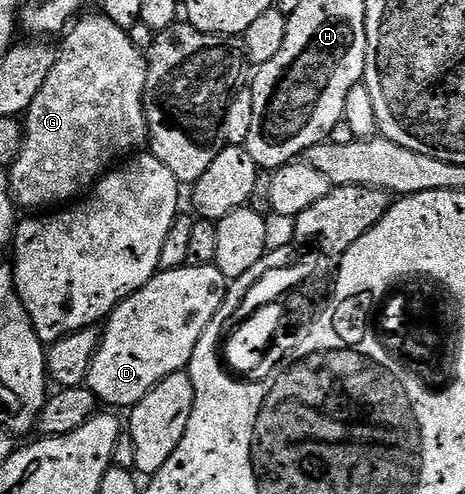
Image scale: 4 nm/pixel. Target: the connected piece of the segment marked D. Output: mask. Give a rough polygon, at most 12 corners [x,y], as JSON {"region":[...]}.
{"region":[[217,266],[147,278],[101,329],[85,385],[141,403],[184,372],[227,294]]}

